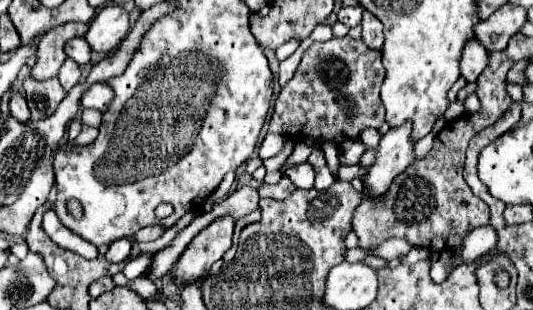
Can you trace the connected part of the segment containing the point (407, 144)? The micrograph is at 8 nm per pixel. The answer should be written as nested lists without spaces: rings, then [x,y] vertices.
[[[405,122],[401,128],[391,128],[381,138],[377,160],[365,176],[365,188],[369,188],[371,194],[383,194],[393,178],[415,162],[415,142],[411,132],[413,126]]]

